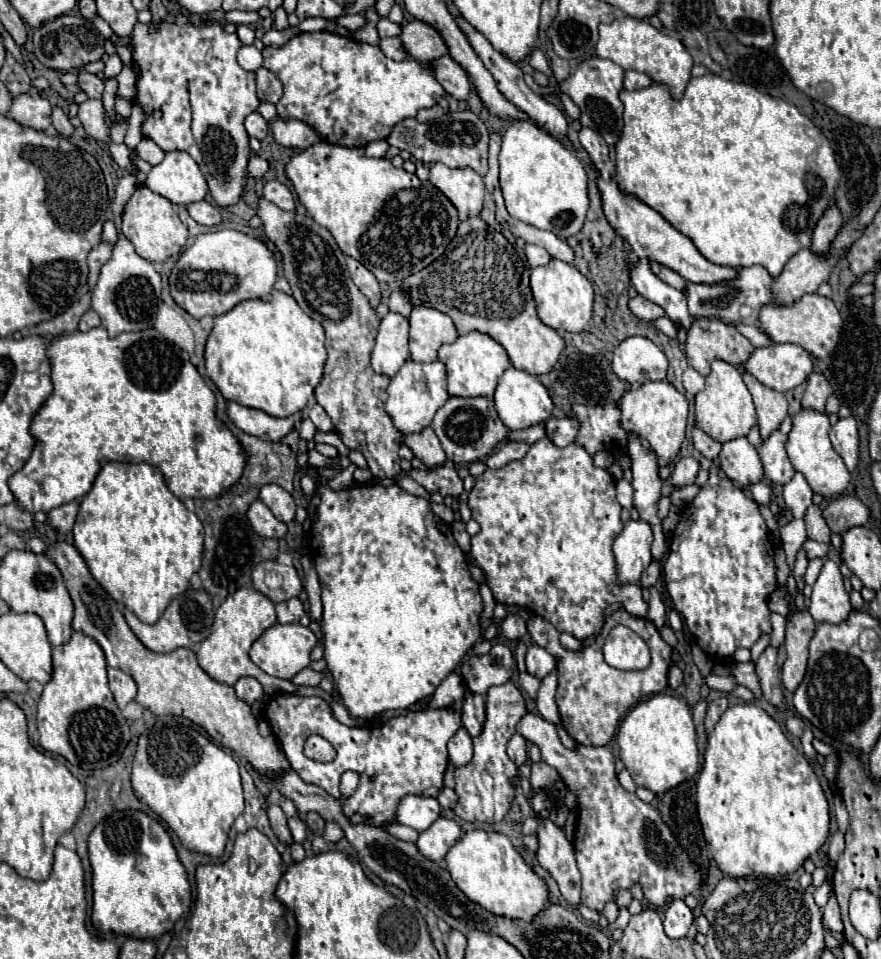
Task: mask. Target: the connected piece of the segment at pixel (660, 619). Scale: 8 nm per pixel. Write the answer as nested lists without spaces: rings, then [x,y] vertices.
[[[651,589],[651,601],[649,601],[647,619],[651,619],[657,629],[661,629],[665,625],[665,607],[663,607],[663,601],[661,601],[661,597],[659,597],[659,593],[655,589]]]

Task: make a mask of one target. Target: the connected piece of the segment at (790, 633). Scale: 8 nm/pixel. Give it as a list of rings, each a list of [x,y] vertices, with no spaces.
[[[795,611],[793,617],[787,621],[787,635],[785,635],[785,647],[787,647],[787,661],[783,663],[781,681],[783,687],[789,691],[795,691],[801,683],[805,669],[807,669],[807,657],[809,657],[809,641],[815,635],[815,621],[805,611]]]

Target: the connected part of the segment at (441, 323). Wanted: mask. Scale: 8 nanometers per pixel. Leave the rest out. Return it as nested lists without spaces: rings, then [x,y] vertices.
[[[413,307],[409,323],[409,351],[411,359],[419,363],[435,361],[437,349],[443,343],[453,343],[459,337],[453,319],[429,307]]]

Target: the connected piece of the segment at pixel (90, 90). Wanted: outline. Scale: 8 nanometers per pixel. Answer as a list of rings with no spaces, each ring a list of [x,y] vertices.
[[[79,71],[79,83],[77,83],[85,93],[87,97],[91,99],[101,99],[101,93],[103,93],[103,81],[97,77],[97,75],[91,75],[87,71]]]

